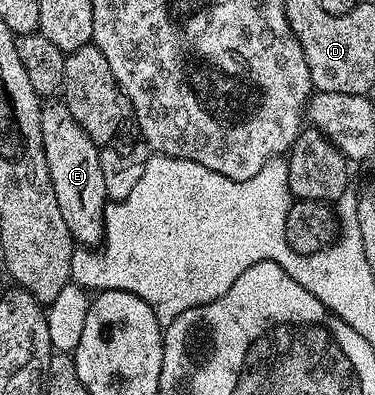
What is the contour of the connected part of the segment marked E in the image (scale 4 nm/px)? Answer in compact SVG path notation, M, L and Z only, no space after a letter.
M47 103L43 105L43 114L41 115L41 131L43 135L43 146L45 147L45 155L49 163L49 173L53 179L53 189L57 195L57 203L61 207L61 215L65 215L65 227L69 227L71 236L75 238L76 242L83 247L95 247L104 240L105 237L105 222L107 219L107 206L109 198L105 191L105 175L101 175L101 159L99 158L100 146L96 145L93 139L89 139L89 135L80 125L73 119L73 115L66 107L66 104L59 103L59 105L51 105L55 103Z

